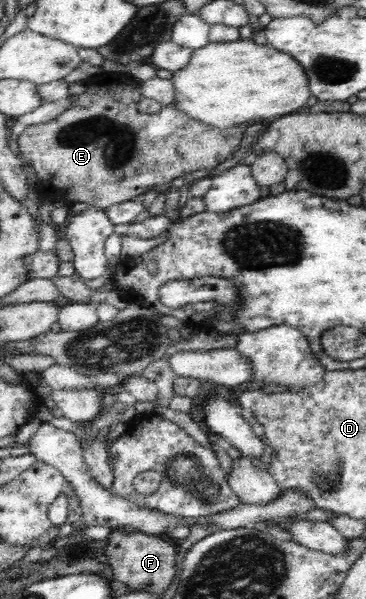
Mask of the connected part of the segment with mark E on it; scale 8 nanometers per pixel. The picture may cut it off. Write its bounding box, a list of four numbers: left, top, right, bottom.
[16,77,256,210]

